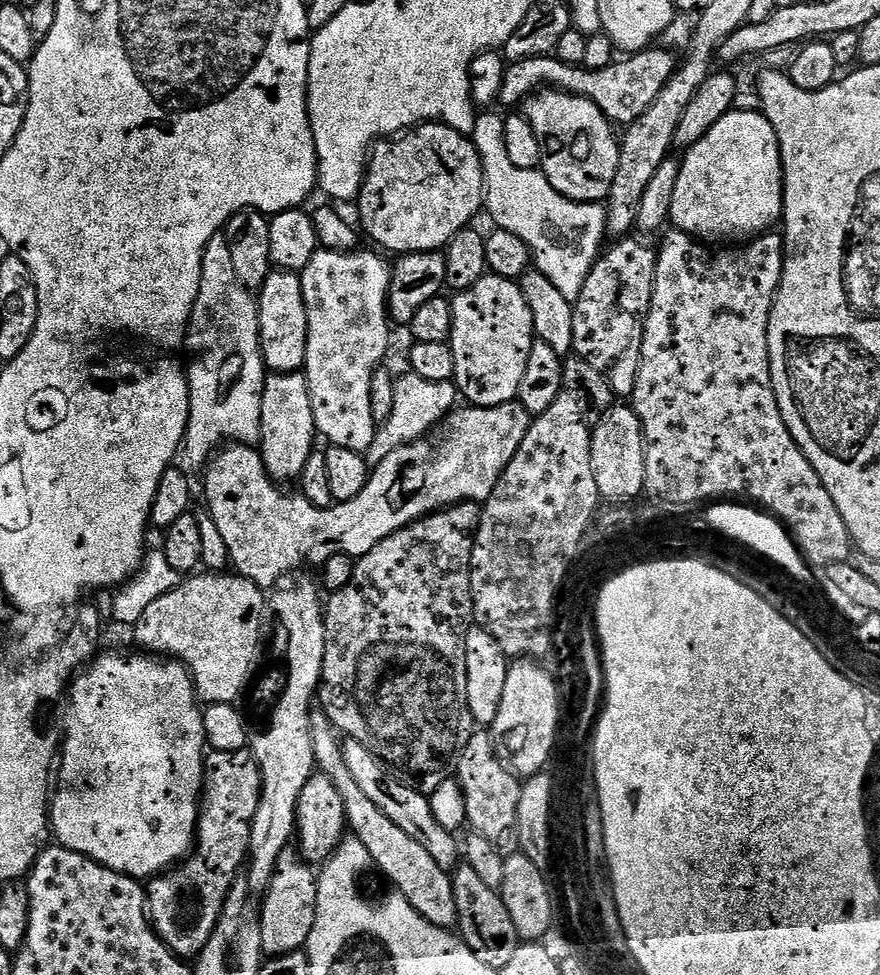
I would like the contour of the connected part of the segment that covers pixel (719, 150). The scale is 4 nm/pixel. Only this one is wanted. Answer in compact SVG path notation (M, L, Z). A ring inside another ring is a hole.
M733 110L726 113L722 118L718 118L718 122L714 122L714 126L710 126L710 130L703 138L694 145L693 148L687 149L683 153L680 160L680 173L678 174L678 186L674 186L674 202L670 202L670 220L679 231L689 232L691 236L699 238L704 242L716 242L719 236L744 236L743 238L755 238L761 234L767 233L769 230L781 223L784 214L784 163L782 162L782 154L780 153L780 139L774 126L769 122L768 117L763 111L756 112L739 112Z

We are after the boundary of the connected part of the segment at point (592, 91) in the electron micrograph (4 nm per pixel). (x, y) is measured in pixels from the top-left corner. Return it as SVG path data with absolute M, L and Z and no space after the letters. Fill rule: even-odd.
M649 46L642 52L625 55L617 64L608 64L605 68L586 70L581 65L571 65L559 60L556 56L538 56L534 59L513 61L502 78L502 90L499 103L512 108L523 105L533 92L547 86L558 88L561 92L573 92L575 96L585 96L592 100L598 110L613 125L627 126L632 124L658 98L662 86L676 73L678 60L675 60L664 48Z

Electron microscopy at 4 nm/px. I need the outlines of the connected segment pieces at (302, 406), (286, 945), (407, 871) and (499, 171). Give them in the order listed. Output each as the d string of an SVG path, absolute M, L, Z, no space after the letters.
M278 372L274 380L280 384L265 383L260 419L258 451L264 460L264 469L273 481L292 480L304 472L312 456L312 443L318 440L314 410L310 406L308 380L300 372Z
M299 858L288 859L281 859L276 865L276 871L272 873L272 881L268 883L268 890L263 893L262 903L258 908L260 948L265 952L263 955L268 958L301 951L307 945L316 917L317 873Z
M322 710L313 711L310 726L316 767L319 775L330 778L338 798L342 798L347 831L362 842L362 846L366 846L366 854L370 854L373 865L377 869L380 867L381 874L392 883L395 891L401 892L406 902L410 902L410 906L414 906L414 910L418 910L426 922L439 928L455 929L458 906L454 906L454 886L449 869L438 866L436 856L431 856L426 849L418 846L418 842L414 842L406 830L394 826L394 822L390 822L390 818L386 818L386 814L374 806L372 799L362 791L362 786L358 786L354 774L350 774L350 766L346 766L341 737L332 727L327 714Z
M484 110L476 117L476 129L470 134L470 139L475 144L478 154L480 155L480 161L484 167L484 208L486 212L492 215L493 225L496 228L502 230L510 230L510 234L518 234L518 238L522 238L522 242L526 242L526 246L532 252L532 264L535 271L546 274L546 278L550 278L550 282L554 282L554 287L563 294L563 296L570 301L576 301L582 294L582 286L586 282L586 278L590 274L590 270L596 264L596 258L600 255L604 242L602 242L604 236L607 235L607 207L600 202L595 204L583 204L580 200L571 200L566 198L562 194L558 194L558 190L554 190L554 186L550 186L550 182L544 176L543 171L532 169L518 169L514 166L514 163L510 162L510 158L506 154L506 141L504 139L504 122L505 117L495 116L492 110Z

